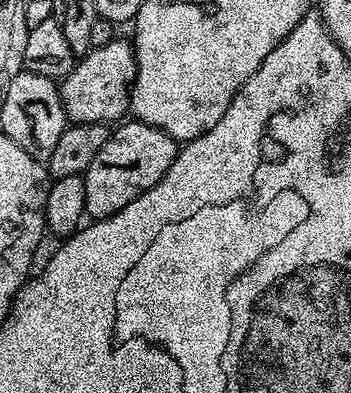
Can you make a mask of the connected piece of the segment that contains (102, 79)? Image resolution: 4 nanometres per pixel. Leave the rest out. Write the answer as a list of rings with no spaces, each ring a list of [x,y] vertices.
[[[115,38],[107,46],[90,48],[74,63],[71,74],[60,81],[61,105],[75,124],[109,124],[130,111],[129,90],[137,73],[137,54],[128,39]]]

